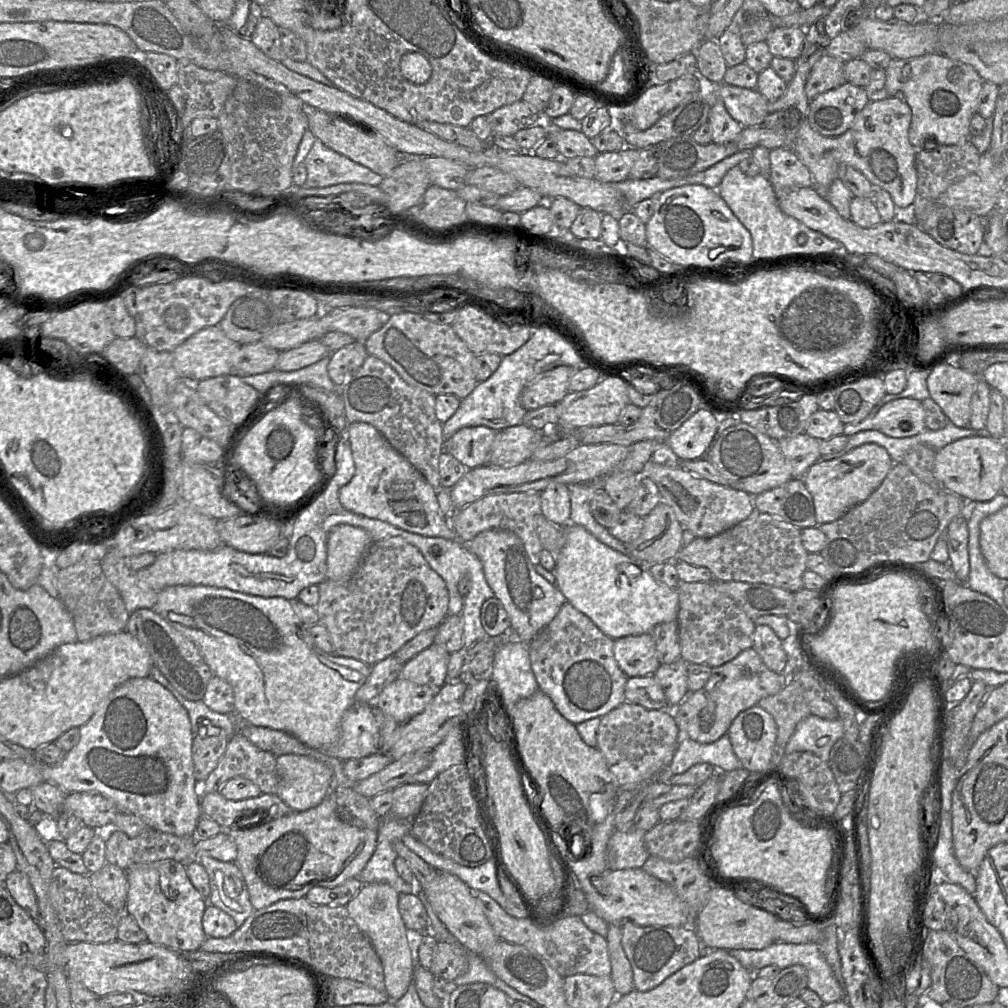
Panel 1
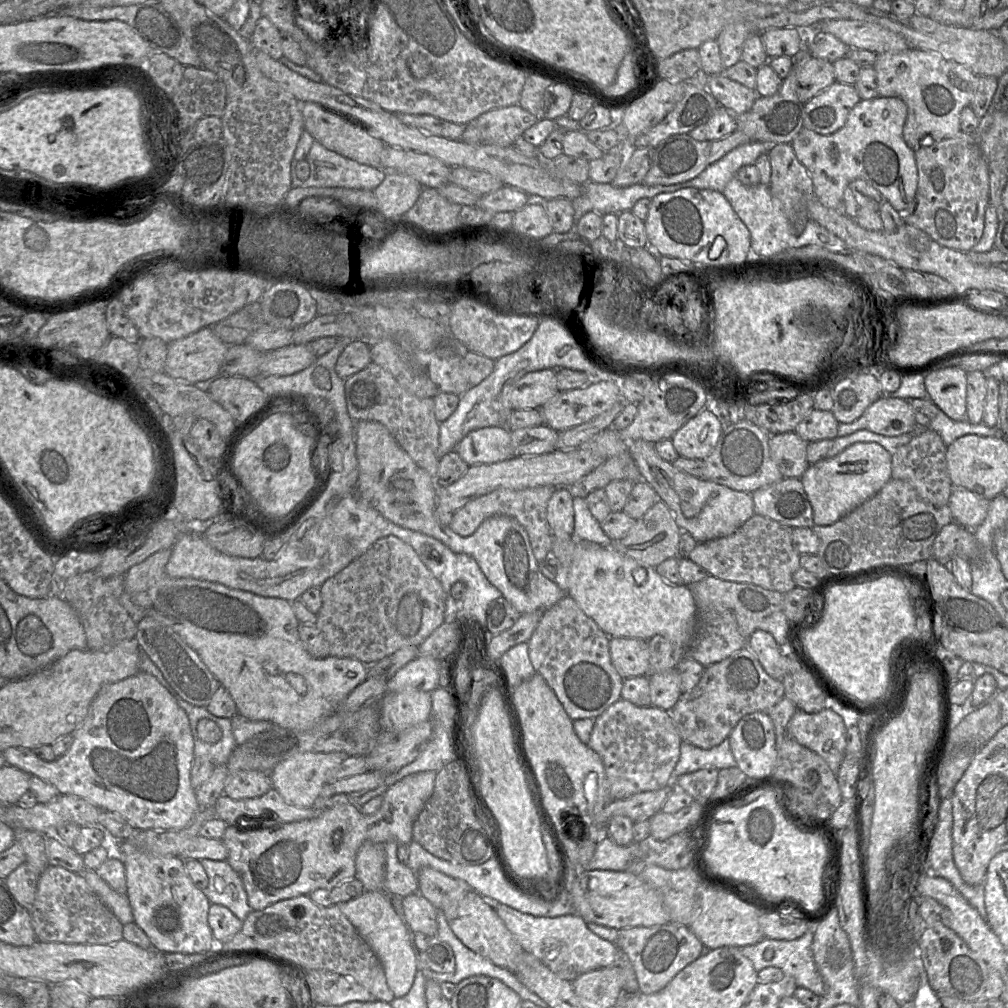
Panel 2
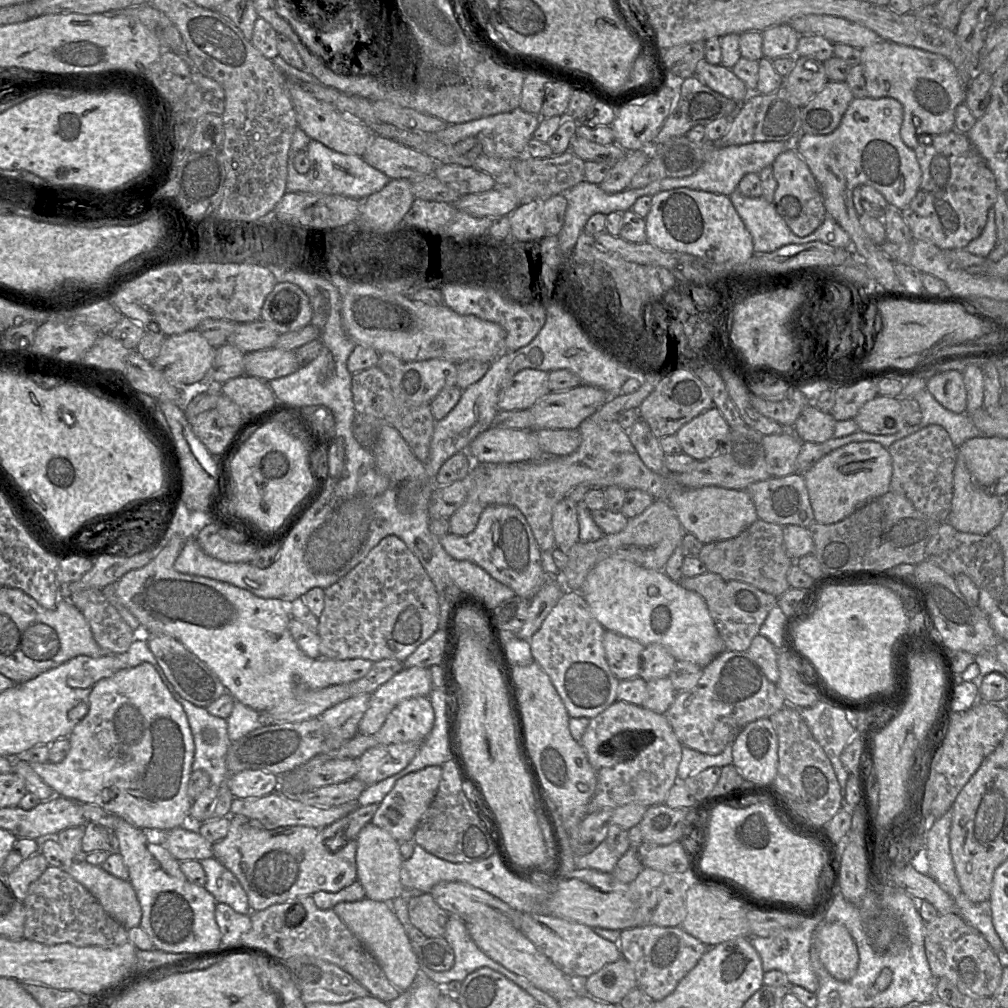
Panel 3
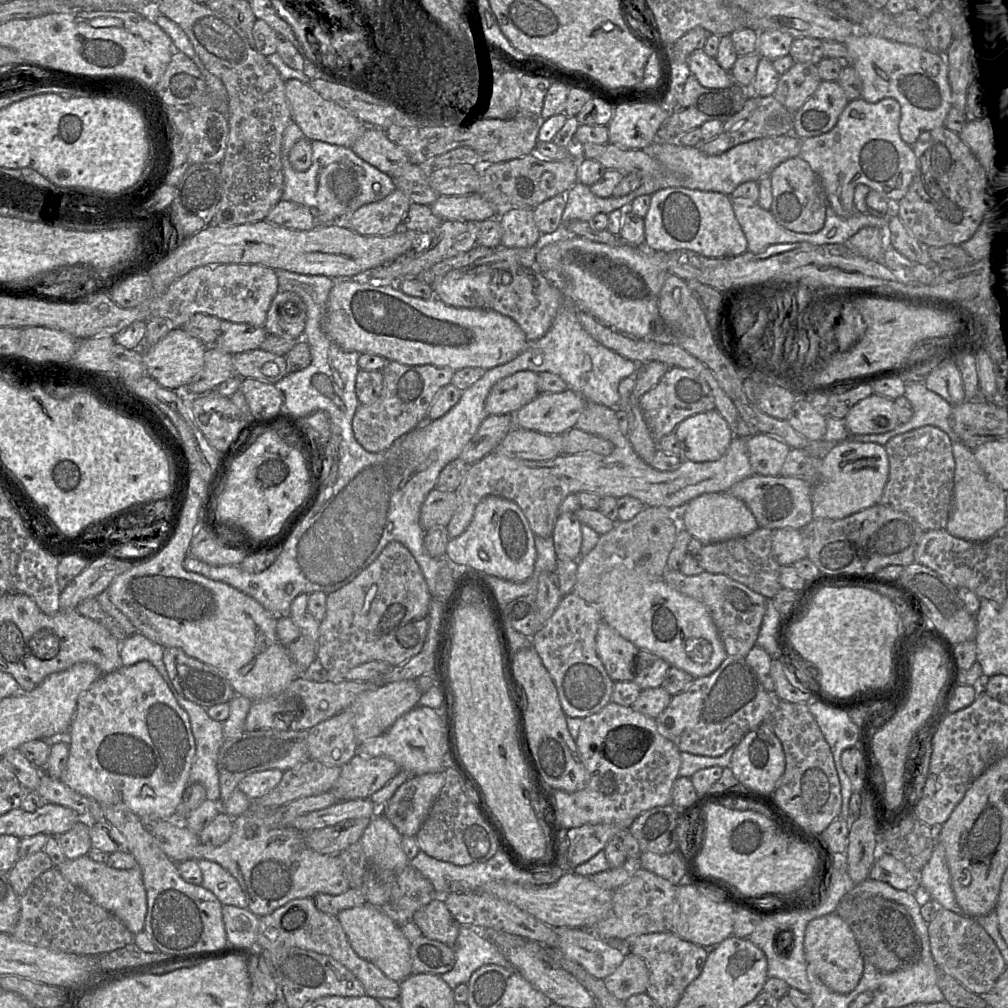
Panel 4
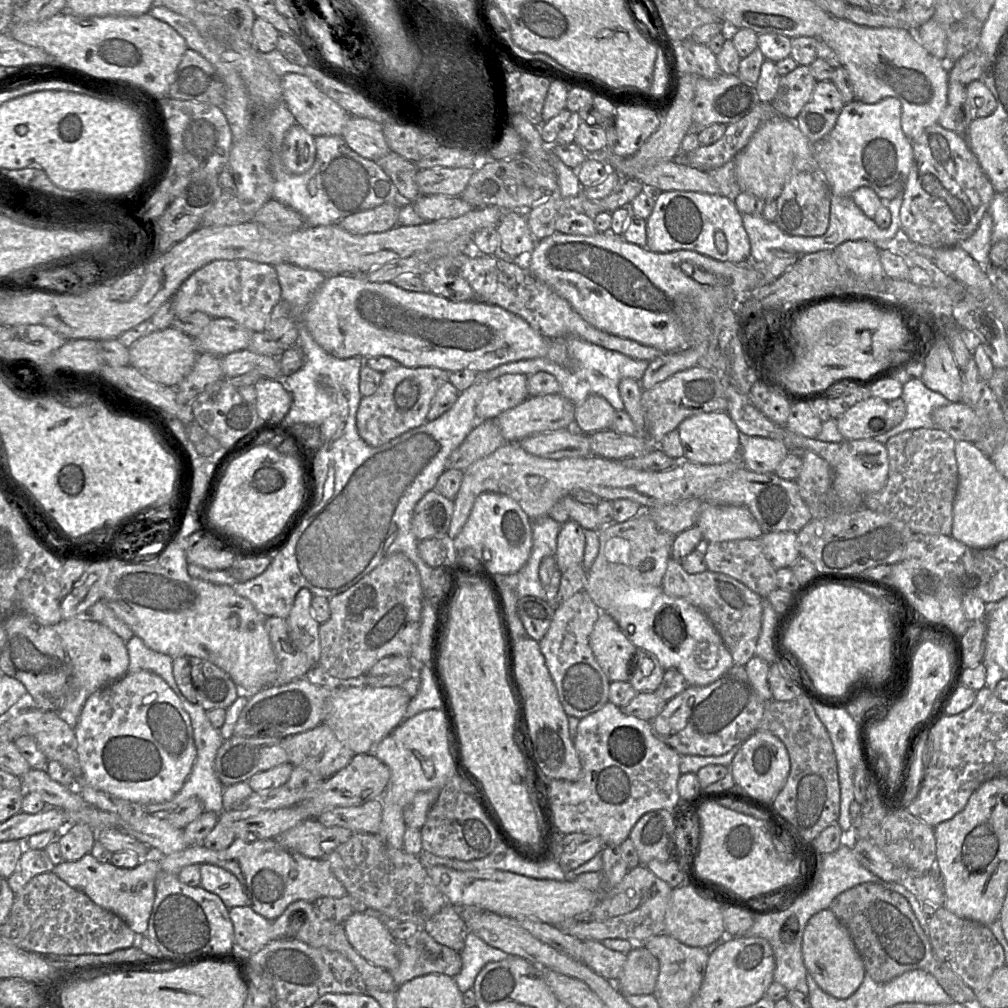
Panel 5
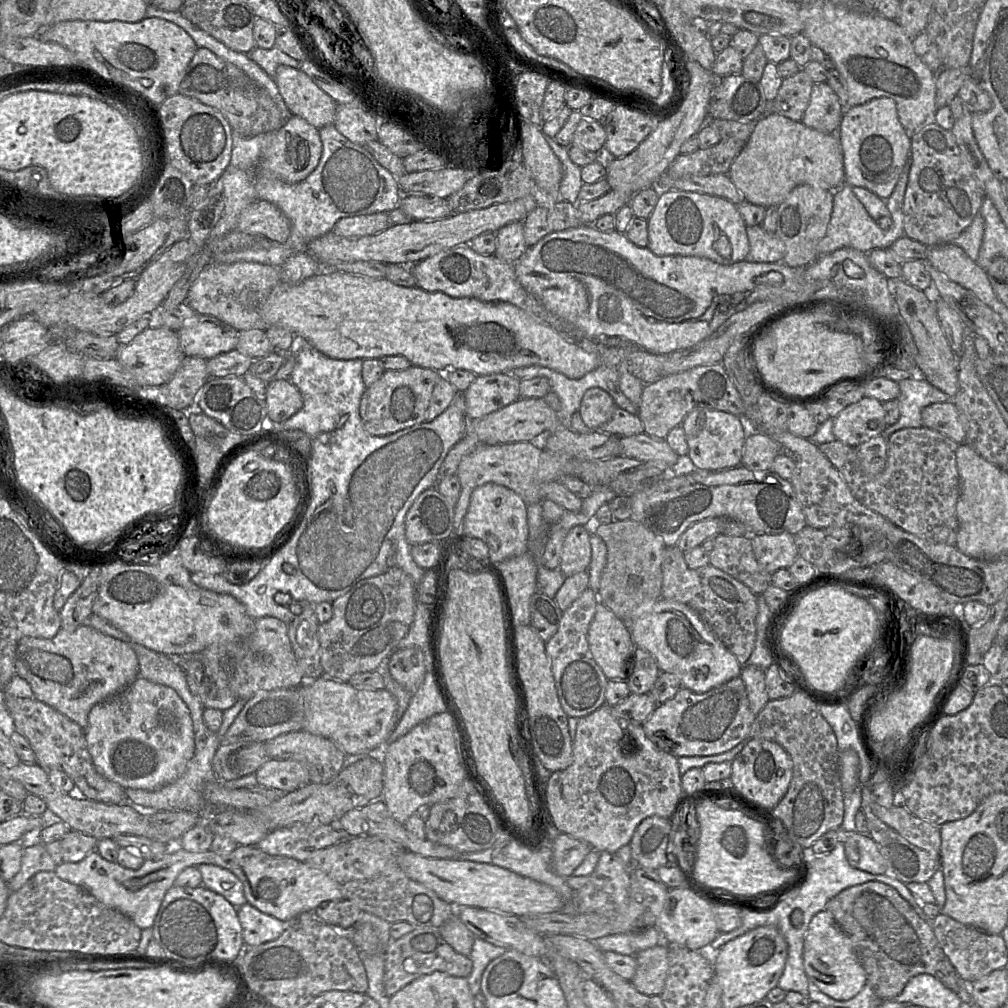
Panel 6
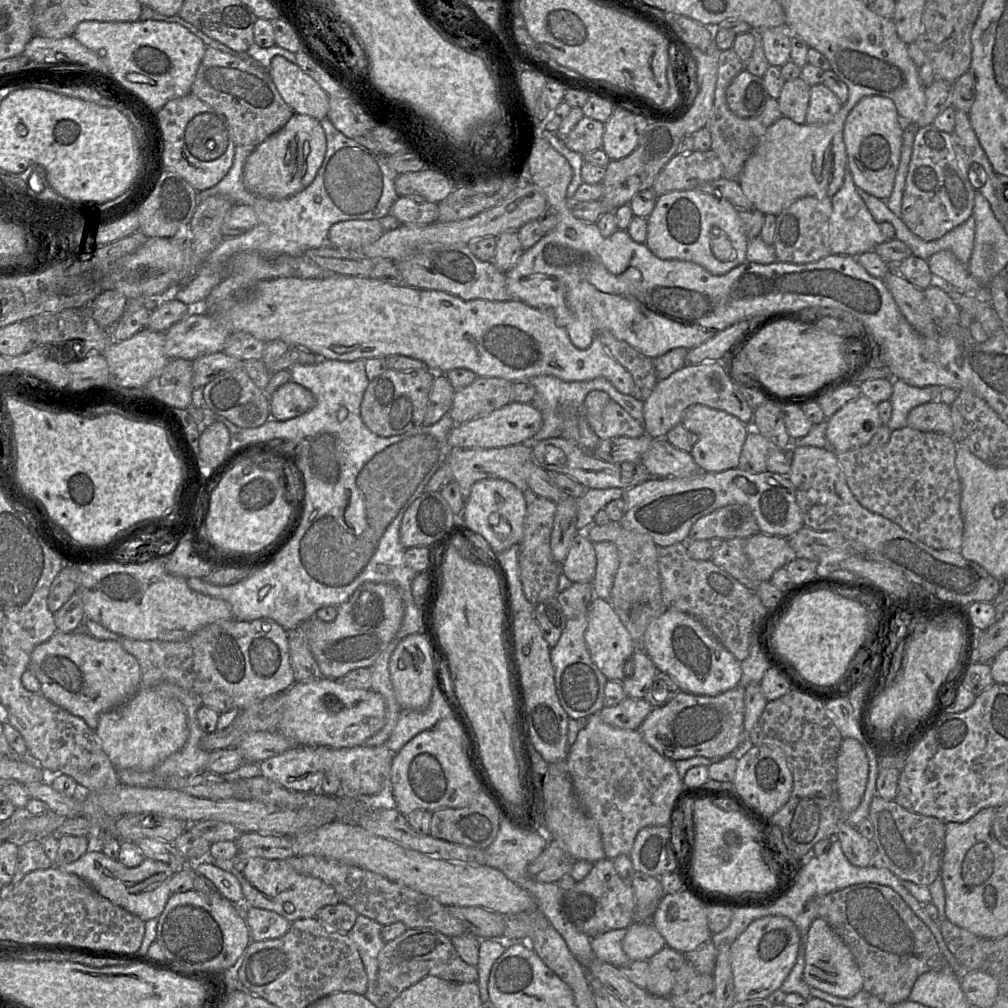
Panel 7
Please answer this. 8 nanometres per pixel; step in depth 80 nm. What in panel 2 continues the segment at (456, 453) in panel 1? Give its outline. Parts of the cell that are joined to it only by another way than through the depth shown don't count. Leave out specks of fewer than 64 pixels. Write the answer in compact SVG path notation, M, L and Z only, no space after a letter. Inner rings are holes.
M492 426L469 432L455 447L469 466L492 464L514 456L511 430L507 426Z

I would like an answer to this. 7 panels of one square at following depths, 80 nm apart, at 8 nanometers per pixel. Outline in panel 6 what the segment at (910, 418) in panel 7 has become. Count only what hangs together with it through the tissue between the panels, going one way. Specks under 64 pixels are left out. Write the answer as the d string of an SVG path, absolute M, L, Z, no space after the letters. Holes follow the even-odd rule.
M952 400L926 406L922 410L923 426L938 431L958 444L965 440L965 429Z

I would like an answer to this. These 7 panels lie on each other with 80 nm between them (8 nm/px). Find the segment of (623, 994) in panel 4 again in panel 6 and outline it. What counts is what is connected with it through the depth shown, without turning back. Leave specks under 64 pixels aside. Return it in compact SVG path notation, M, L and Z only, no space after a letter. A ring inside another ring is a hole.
M666 942L635 954L637 968L630 981L634 988L645 995L660 995L668 971L668 946Z

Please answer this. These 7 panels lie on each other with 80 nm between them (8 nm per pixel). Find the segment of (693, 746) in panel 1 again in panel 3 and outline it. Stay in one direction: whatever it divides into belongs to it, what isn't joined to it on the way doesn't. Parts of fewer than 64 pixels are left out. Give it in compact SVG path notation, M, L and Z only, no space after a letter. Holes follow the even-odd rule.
M728 744L717 755L704 754L682 745L682 757L678 766L677 776L678 779L685 780L689 776L699 774L709 767L723 767L732 764L732 762L732 744Z

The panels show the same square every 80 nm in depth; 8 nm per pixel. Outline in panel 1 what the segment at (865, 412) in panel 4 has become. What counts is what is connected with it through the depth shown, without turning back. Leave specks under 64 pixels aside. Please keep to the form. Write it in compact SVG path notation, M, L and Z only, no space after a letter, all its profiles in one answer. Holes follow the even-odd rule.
M900 398L884 404L874 417L874 429L894 438L910 437L923 432L927 428L921 401Z

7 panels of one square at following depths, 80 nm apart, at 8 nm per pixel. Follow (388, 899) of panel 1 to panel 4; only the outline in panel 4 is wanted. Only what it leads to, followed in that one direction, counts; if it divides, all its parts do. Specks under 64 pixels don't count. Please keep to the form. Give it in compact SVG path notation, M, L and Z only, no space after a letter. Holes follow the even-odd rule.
M365 903L355 908L344 909L337 915L353 950L361 958L373 963L388 978L402 982L412 974L410 942L401 928L379 907Z

